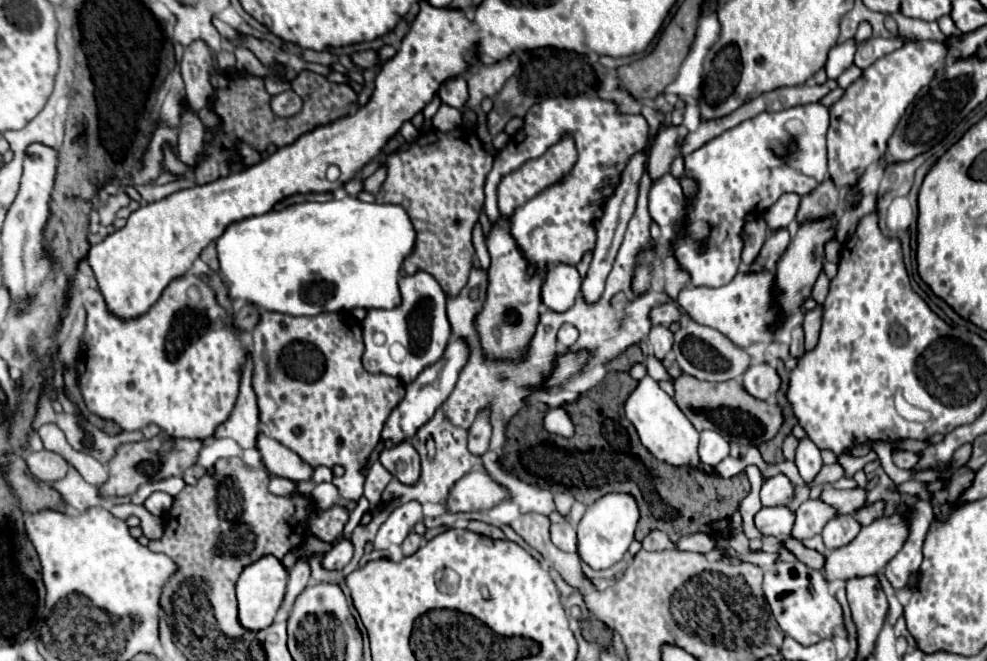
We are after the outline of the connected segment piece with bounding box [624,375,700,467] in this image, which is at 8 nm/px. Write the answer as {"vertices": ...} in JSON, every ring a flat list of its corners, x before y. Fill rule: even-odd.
{"vertices":[[646,375,638,387,630,393,624,406,628,421,636,427,638,437,642,445,660,461,666,461,670,465,692,465,696,467,700,463,698,457,698,431,692,427,688,417,680,411,676,401,666,395,658,381,654,381,650,375],[646,385,654,385,654,389,646,389]]}

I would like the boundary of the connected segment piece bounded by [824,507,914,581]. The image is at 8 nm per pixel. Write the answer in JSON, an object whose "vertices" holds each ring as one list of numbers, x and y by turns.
{"vertices":[[906,507,902,513,894,513,890,517,882,517,866,527,862,527,862,531,858,533,858,537,844,545,842,549,834,549,826,555,826,567,824,567,824,575,828,581,832,579,850,579,854,575,862,577,862,575,876,575,878,571,882,571,886,567,886,563,904,547,908,535,910,535,910,523,912,523,912,513,914,507]]}

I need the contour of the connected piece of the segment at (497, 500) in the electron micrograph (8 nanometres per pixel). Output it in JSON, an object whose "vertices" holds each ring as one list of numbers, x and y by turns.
{"vertices":[[474,471,454,485,448,497,450,511,488,511,510,497,508,489,486,471]]}

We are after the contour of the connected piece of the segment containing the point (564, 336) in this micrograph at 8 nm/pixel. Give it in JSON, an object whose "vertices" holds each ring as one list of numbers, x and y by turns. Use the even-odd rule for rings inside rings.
{"vertices":[[566,323,566,325,560,327,560,331,558,331,558,341,560,341,562,345,572,347,572,345,576,343,576,339,578,339,578,329,576,329,574,325]]}

